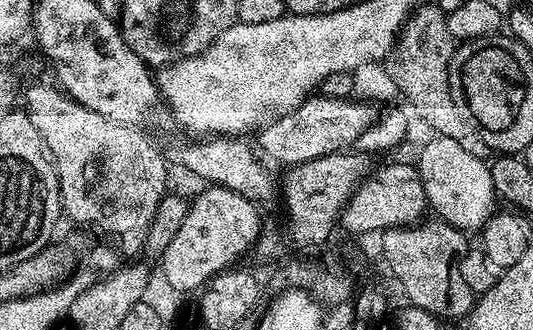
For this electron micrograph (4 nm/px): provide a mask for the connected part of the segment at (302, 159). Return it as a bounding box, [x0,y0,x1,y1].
[258,94,377,166]

